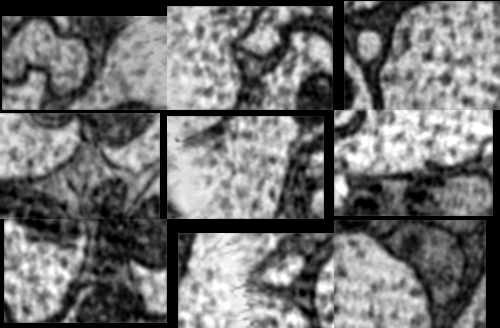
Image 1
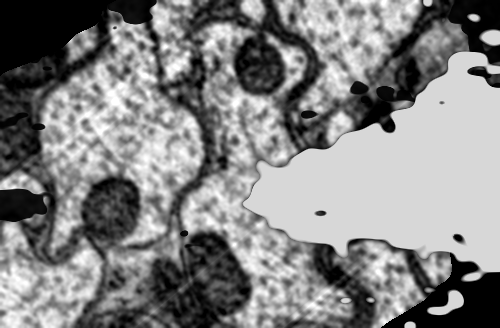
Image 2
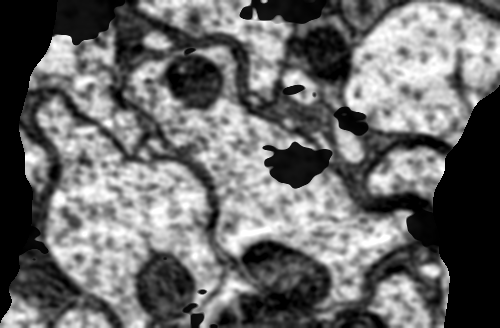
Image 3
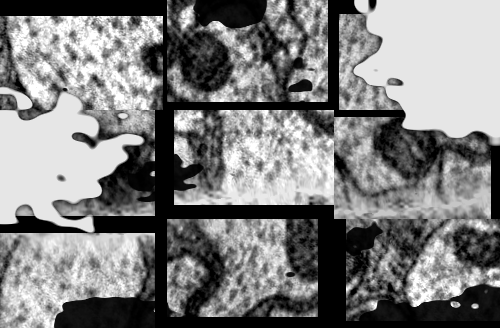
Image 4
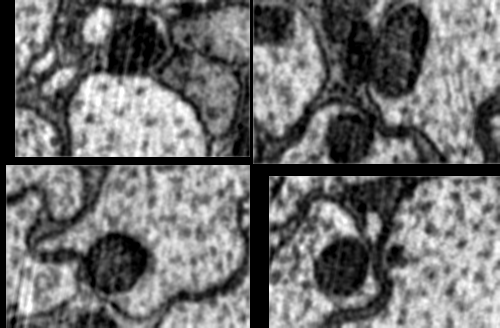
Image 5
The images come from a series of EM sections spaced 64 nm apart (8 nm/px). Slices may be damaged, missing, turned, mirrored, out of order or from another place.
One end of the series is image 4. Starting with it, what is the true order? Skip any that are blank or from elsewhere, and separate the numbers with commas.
4, 5, 3, 2, 1

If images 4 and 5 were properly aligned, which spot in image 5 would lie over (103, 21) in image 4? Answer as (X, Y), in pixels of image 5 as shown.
(458, 230)

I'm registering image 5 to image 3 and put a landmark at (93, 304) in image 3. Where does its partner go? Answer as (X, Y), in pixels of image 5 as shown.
(90, 197)

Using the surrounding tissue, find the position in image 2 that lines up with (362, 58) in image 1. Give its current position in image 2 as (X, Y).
(261, 23)

